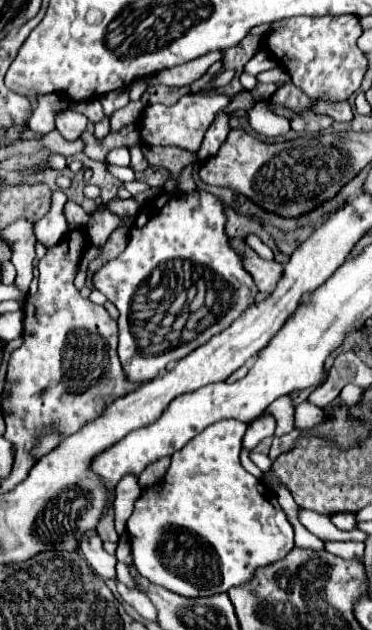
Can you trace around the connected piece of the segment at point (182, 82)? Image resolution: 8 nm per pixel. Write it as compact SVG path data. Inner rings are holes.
M212 52L212 54L204 54L188 64L182 64L178 68L170 68L164 72L158 72L150 78L146 78L148 84L166 84L166 86L188 86L194 80L202 78L204 72L218 60L224 58L224 52Z

